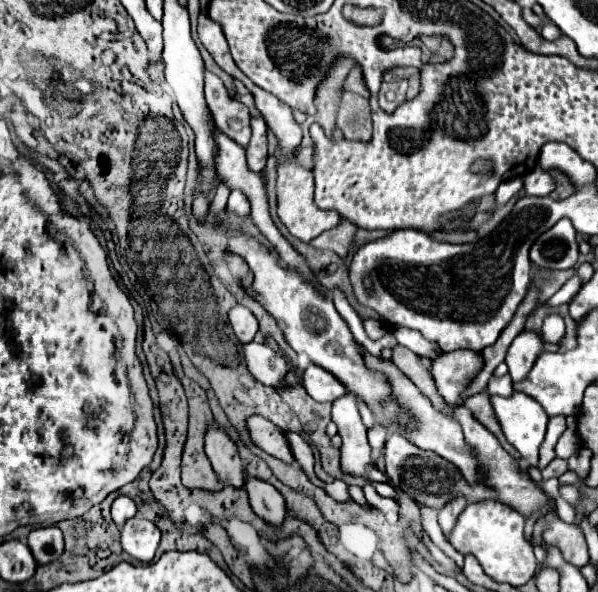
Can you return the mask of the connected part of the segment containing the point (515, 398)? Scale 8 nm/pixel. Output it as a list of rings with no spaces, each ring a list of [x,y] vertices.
[[[513,392],[509,398],[491,396],[491,404],[497,420],[501,422],[505,438],[535,468],[537,452],[549,420],[549,416],[543,412],[543,406],[523,392]]]

